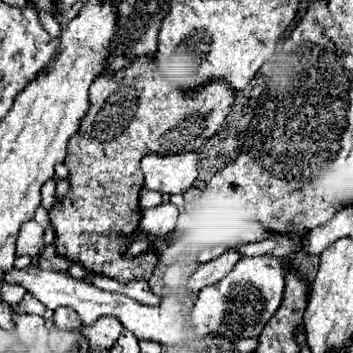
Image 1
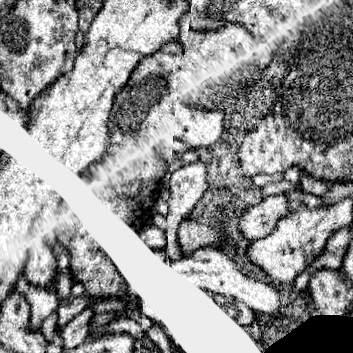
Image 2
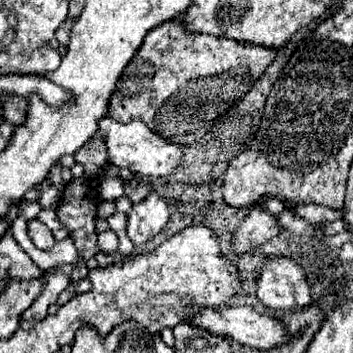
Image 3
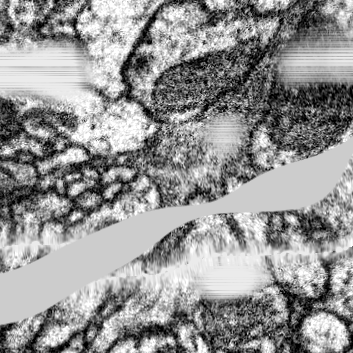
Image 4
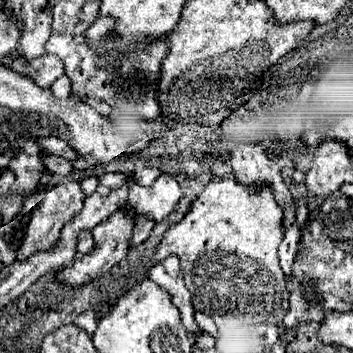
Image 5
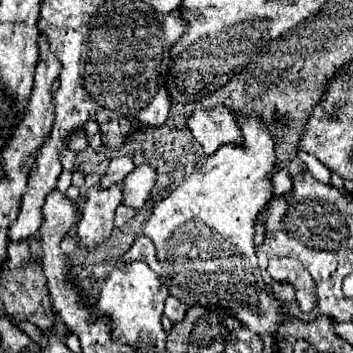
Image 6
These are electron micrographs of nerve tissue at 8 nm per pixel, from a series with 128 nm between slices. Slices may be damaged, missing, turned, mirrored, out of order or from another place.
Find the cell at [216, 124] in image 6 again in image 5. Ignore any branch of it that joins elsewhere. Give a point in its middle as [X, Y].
[254, 165]

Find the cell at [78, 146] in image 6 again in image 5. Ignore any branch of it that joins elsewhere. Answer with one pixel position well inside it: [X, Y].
[55, 147]

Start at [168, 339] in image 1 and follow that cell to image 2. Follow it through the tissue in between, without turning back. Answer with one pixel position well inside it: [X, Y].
[209, 269]

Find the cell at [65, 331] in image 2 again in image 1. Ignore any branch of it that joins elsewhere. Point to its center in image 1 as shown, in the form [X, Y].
[65, 319]

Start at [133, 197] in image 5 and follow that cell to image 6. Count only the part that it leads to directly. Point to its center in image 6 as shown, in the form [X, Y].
[137, 188]

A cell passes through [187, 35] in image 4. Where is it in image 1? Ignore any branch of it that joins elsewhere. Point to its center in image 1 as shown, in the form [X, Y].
[137, 112]

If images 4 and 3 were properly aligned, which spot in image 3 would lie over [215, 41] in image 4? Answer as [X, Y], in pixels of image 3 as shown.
[217, 45]

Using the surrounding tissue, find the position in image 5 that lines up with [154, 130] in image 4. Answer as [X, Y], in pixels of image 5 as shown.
[181, 142]

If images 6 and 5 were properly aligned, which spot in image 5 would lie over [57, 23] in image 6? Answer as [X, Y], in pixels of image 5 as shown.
[67, 32]

